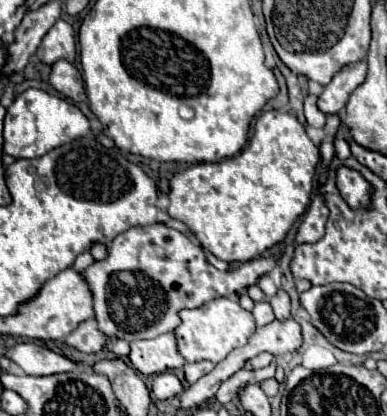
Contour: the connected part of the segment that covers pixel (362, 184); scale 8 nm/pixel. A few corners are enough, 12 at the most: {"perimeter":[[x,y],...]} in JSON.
{"perimeter":[[339,167],[337,187],[351,209],[369,203],[371,187],[357,171]]}

